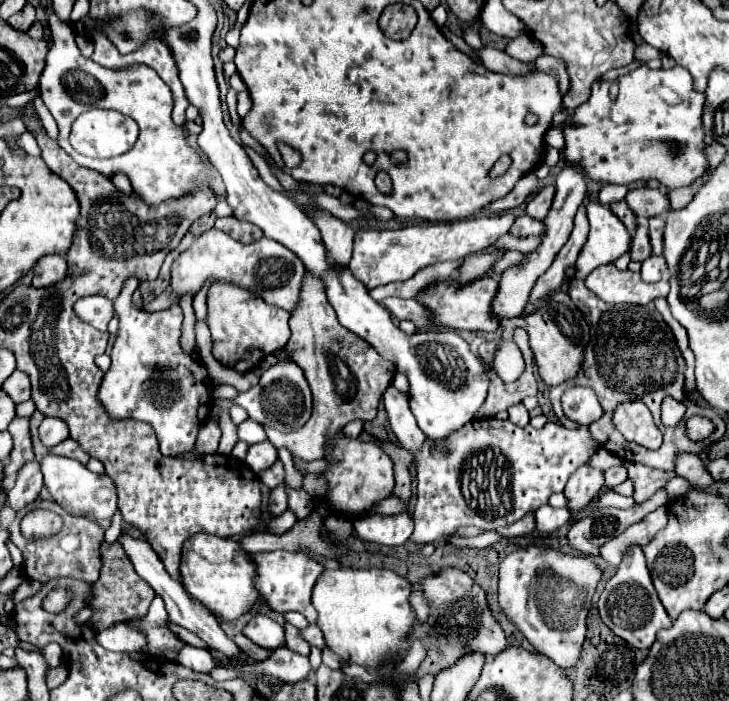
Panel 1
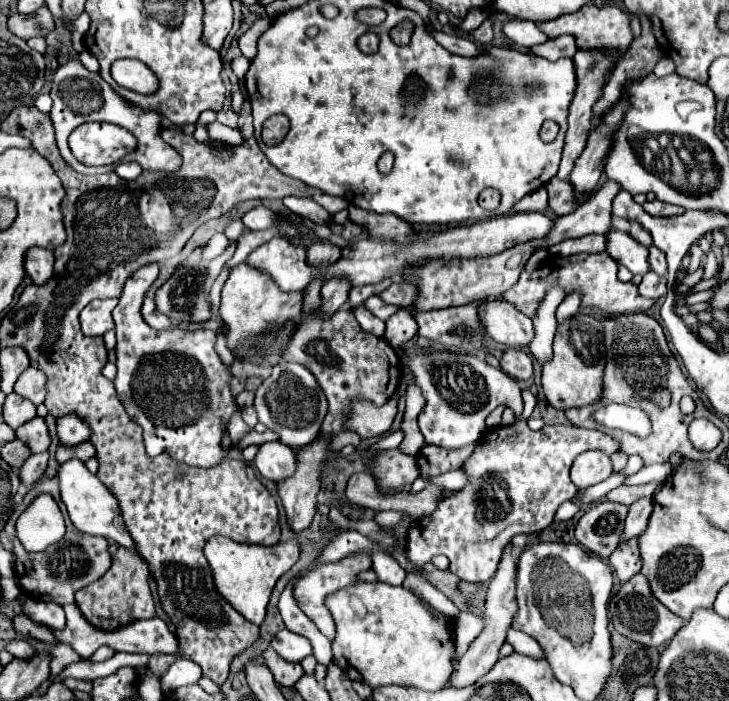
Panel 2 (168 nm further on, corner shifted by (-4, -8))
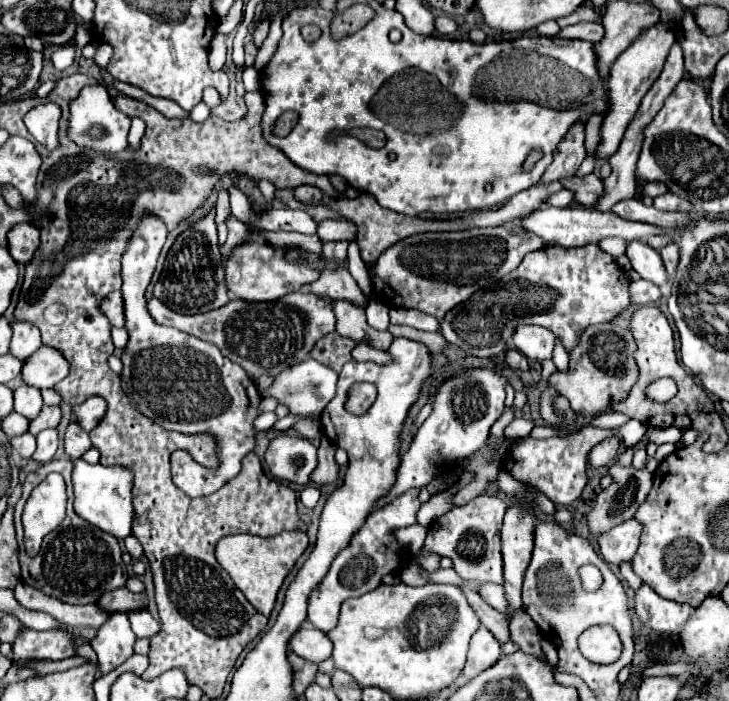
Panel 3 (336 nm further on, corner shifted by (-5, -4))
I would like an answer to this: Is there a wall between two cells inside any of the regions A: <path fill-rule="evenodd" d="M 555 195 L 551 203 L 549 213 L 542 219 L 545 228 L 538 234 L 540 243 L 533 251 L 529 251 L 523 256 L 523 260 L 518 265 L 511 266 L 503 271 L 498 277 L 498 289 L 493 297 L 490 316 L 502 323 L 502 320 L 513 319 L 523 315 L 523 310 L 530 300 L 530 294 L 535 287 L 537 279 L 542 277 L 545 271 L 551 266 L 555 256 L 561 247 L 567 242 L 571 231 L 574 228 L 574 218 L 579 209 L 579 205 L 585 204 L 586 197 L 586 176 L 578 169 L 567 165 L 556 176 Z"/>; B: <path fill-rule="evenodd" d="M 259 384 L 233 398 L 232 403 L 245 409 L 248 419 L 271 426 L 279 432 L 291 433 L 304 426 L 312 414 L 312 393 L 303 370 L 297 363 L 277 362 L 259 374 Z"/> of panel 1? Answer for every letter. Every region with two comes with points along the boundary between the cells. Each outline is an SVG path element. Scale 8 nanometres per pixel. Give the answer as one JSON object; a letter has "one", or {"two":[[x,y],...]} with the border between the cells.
{"A":"one","B":"one"}

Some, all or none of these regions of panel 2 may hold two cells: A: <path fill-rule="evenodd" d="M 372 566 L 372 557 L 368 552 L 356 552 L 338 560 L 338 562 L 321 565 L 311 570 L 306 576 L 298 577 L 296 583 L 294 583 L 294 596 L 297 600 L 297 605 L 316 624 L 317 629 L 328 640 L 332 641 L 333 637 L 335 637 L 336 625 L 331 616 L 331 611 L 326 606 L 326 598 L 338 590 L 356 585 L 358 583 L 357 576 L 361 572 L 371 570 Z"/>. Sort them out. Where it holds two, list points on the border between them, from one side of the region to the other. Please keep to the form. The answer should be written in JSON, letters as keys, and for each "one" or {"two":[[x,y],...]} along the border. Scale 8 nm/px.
{"A":"one"}

